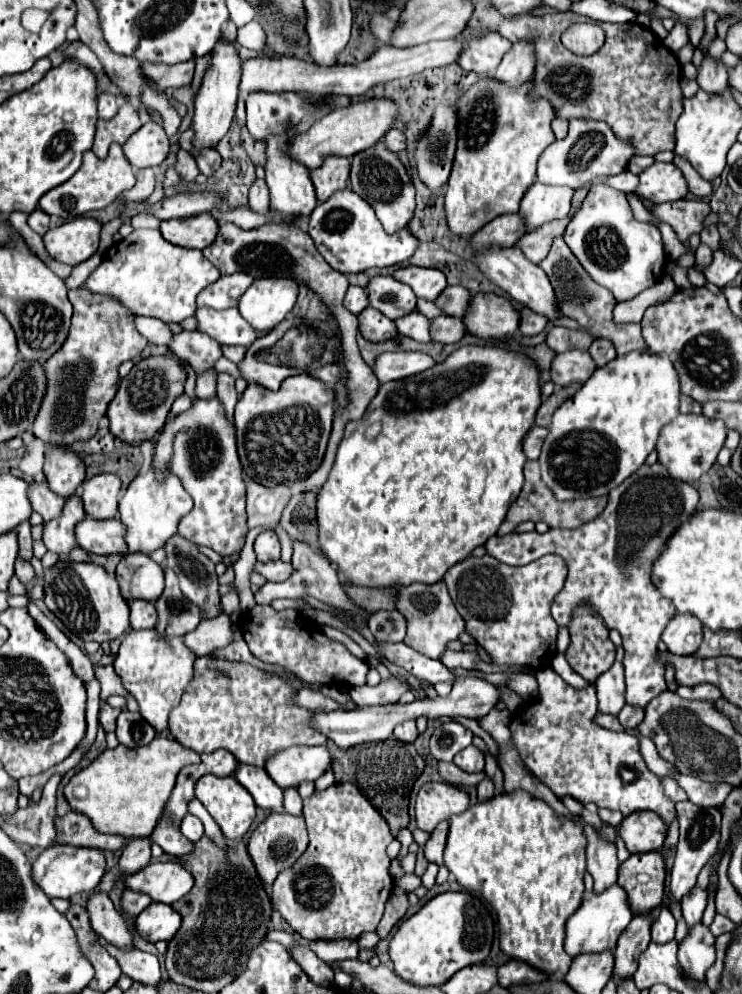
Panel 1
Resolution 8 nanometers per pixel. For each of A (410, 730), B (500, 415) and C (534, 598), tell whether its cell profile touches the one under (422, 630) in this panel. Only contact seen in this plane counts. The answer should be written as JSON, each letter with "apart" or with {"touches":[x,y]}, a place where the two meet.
{"A":"apart","B":{"touches":[415,583]},"C":{"touches":[454,604]}}

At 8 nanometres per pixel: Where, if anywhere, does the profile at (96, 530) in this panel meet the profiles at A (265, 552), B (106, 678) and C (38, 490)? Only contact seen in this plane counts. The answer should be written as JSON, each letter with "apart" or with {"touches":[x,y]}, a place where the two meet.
{"A":"apart","B":"apart","C":"apart"}

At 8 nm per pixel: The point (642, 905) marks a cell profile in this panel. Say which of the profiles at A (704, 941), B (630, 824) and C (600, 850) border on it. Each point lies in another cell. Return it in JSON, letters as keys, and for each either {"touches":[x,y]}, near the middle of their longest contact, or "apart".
{"A":"apart","B":{"touches":[646,852]},"C":{"touches":[617,873]}}

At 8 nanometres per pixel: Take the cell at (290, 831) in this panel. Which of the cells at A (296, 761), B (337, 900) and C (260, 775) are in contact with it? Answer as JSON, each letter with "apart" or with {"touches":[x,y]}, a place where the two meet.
{"A":"apart","B":{"touches":[299,855]},"C":{"touches":[276,811]}}

